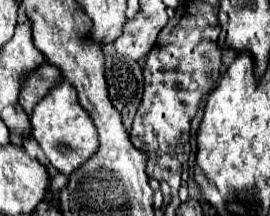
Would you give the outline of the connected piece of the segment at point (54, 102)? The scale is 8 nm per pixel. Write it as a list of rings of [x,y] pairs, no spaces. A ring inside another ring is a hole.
[[[63,80],[59,86],[55,86],[35,108],[31,114],[31,126],[33,126],[33,138],[39,142],[41,150],[57,168],[61,174],[71,174],[81,164],[85,164],[99,148],[97,142],[97,130],[91,122],[91,116],[81,108],[77,102],[77,92],[73,86]]]

